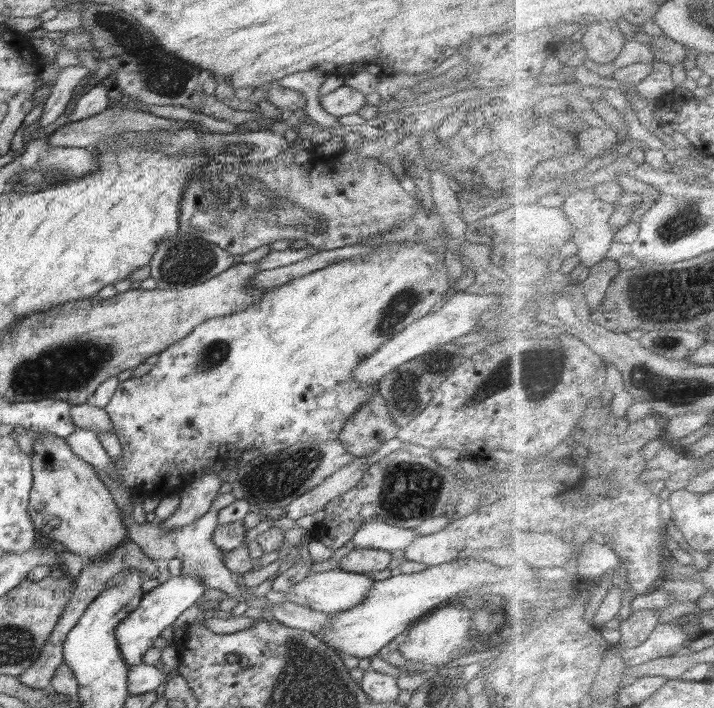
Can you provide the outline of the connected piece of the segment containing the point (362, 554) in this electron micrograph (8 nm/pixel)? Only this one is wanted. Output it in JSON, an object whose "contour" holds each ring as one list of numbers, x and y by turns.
{"contour":[[354,549,348,556,342,558,341,570,367,575,370,572,385,570,390,564,392,554,386,550]]}

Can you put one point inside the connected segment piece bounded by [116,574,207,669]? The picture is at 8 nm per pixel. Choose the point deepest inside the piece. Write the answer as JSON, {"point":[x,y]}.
{"point":[158,610]}

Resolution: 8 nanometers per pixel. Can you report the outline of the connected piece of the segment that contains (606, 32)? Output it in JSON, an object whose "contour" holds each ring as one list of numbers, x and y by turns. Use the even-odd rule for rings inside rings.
{"contour":[[604,21,602,24,592,24,580,39,584,58,595,61,603,70,609,70,622,54,628,36,624,37,616,21]]}

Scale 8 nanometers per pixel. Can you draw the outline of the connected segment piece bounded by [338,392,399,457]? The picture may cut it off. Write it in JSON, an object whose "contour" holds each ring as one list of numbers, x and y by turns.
{"contour":[[379,392,372,393,370,399,346,419,338,440,352,456,371,455,387,440,397,438,398,429,386,399]]}

